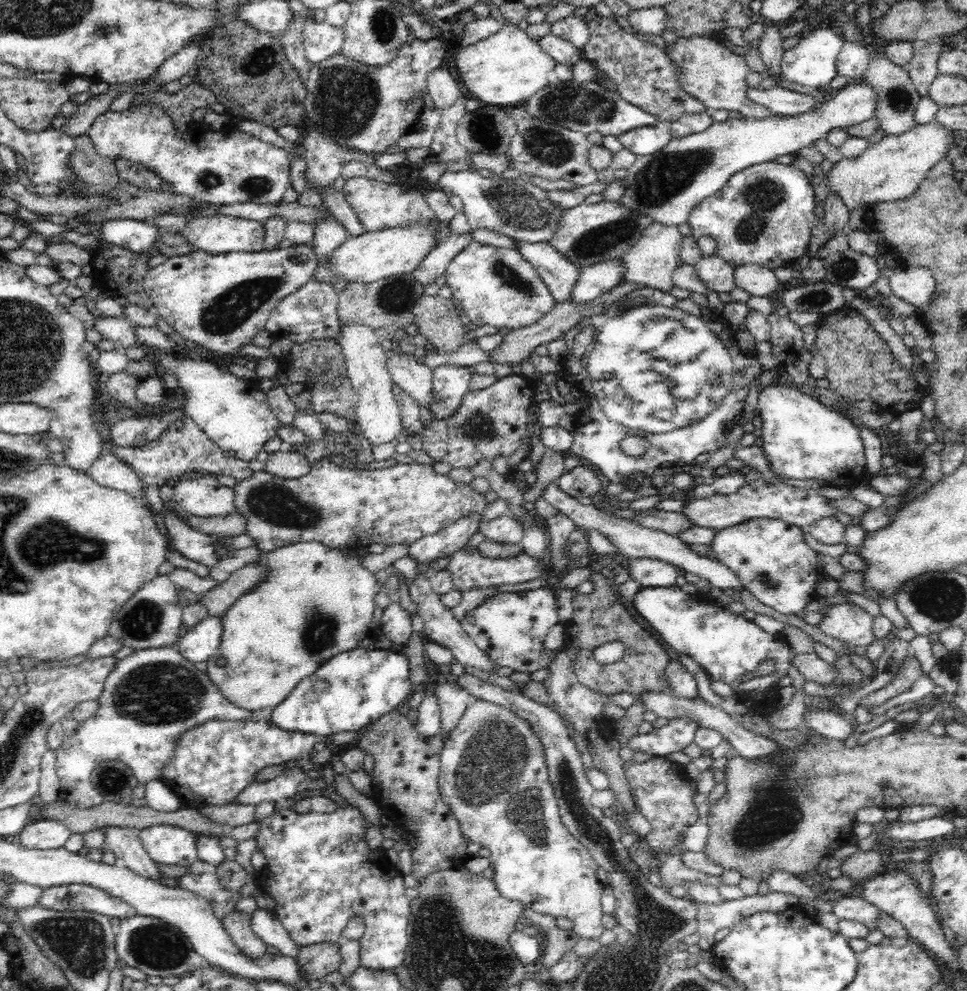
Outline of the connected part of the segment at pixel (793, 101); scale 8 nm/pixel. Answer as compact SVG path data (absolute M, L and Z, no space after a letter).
M774 86L768 90L748 88L746 97L752 103L768 108L776 115L798 116L816 109L820 103L808 94L792 92L784 87Z

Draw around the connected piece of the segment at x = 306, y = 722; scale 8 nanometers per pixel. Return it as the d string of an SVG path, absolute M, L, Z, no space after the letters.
M356 648L342 652L322 663L310 676L303 678L278 707L272 710L272 723L290 732L300 731L328 736L338 732L360 732L368 724L398 709L414 693L408 678L409 660L403 649L376 650Z

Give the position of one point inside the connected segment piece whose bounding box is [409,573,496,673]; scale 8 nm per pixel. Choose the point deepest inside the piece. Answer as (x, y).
(441, 626)

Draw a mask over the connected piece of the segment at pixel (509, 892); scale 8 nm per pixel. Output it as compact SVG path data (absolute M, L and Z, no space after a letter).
M476 698L472 704L468 705L456 728L447 735L439 757L441 760L438 779L440 798L448 806L449 812L459 821L463 837L469 843L476 842L476 844L481 844L484 848L490 850L488 860L490 861L490 866L494 869L493 880L495 881L496 890L502 896L507 897L508 900L519 900L526 908L531 908L540 914L549 914L554 918L558 918L558 916L569 918L573 922L574 932L578 934L580 939L598 939L602 936L604 930L608 928L608 923L605 923L605 913L602 911L602 904L600 903L605 886L596 877L598 864L592 859L590 851L575 836L571 835L571 832L564 826L560 818L555 789L552 788L551 779L547 773L543 743L535 735L532 725L528 721L524 721L524 718L516 715L512 710L501 706L501 704L494 704L492 701Z

